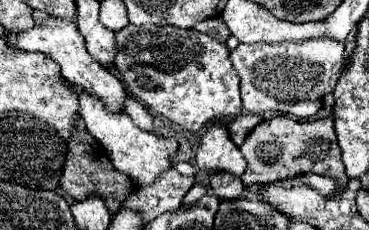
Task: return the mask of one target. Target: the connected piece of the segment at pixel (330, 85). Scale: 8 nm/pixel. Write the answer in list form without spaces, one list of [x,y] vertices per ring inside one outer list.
[[[310,39],[300,45],[240,43],[234,51],[230,51],[230,61],[240,75],[244,109],[252,113],[264,113],[272,109],[300,119],[308,119],[320,111],[324,95],[334,91],[334,85],[340,79],[346,63],[344,45],[334,39]]]

